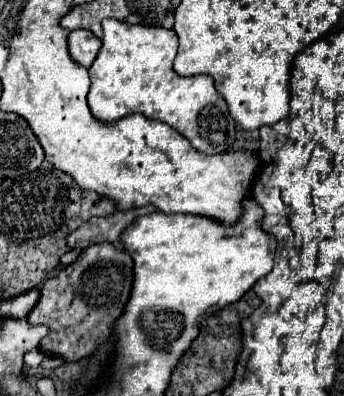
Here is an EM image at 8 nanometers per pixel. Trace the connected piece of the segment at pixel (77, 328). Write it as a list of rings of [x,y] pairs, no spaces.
[[[94,243],[86,247],[74,265],[64,267],[56,277],[44,283],[40,299],[28,315],[32,325],[44,323],[50,327],[50,335],[40,341],[40,351],[64,357],[66,361],[78,361],[90,355],[100,343],[110,339],[110,327],[124,311],[130,297],[130,281],[132,259],[120,247],[110,243]]]

